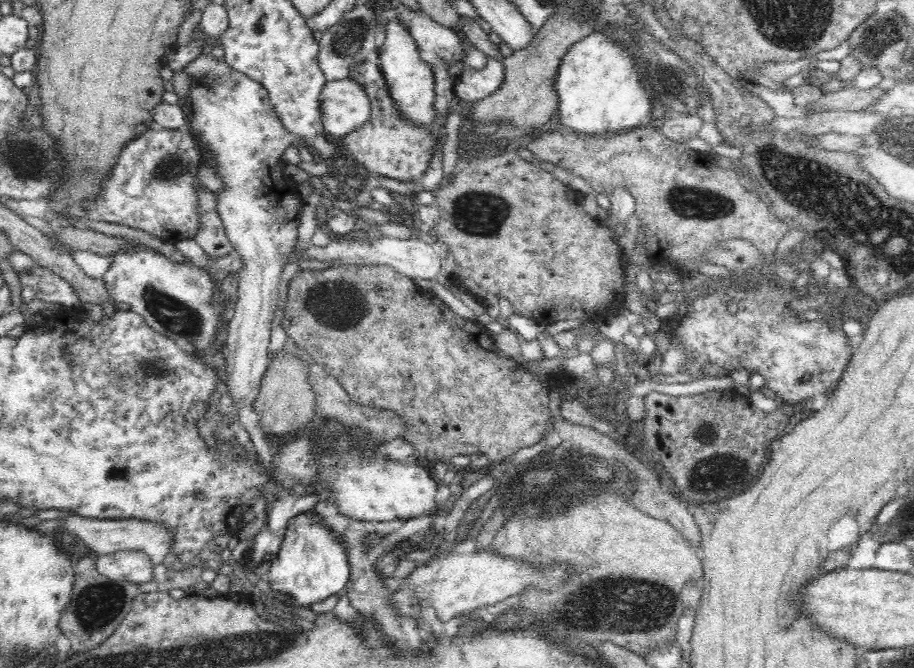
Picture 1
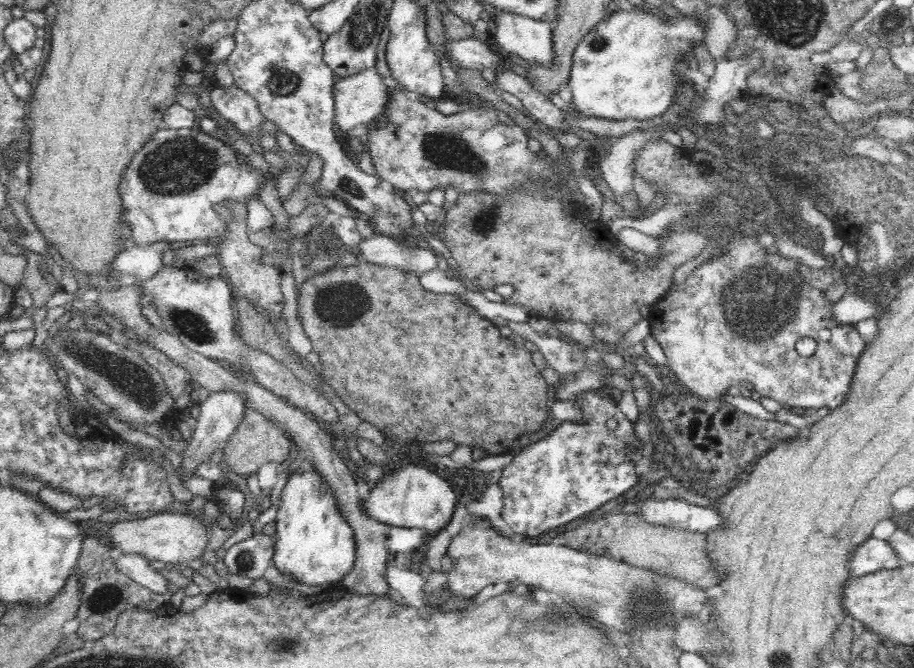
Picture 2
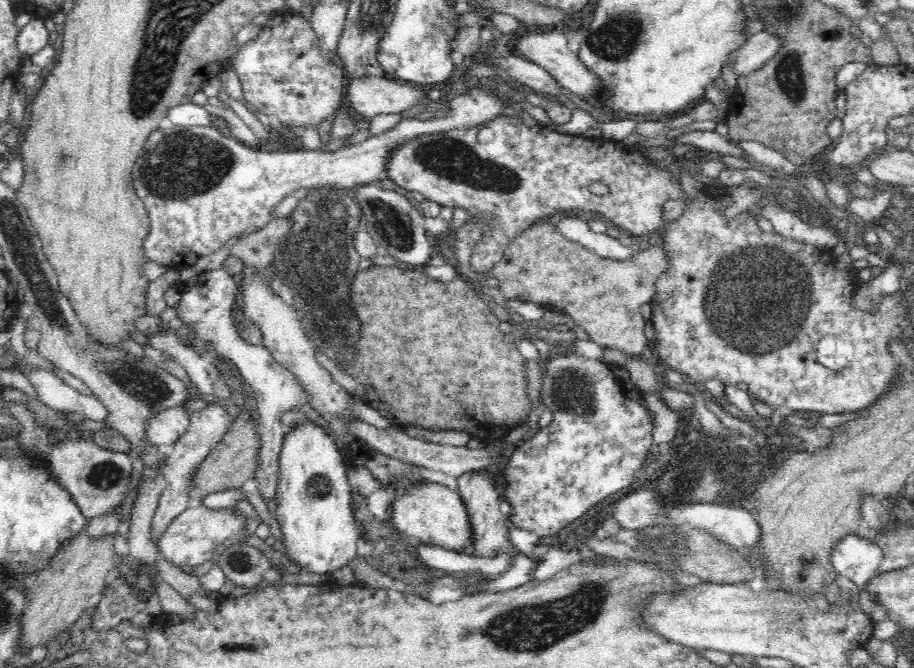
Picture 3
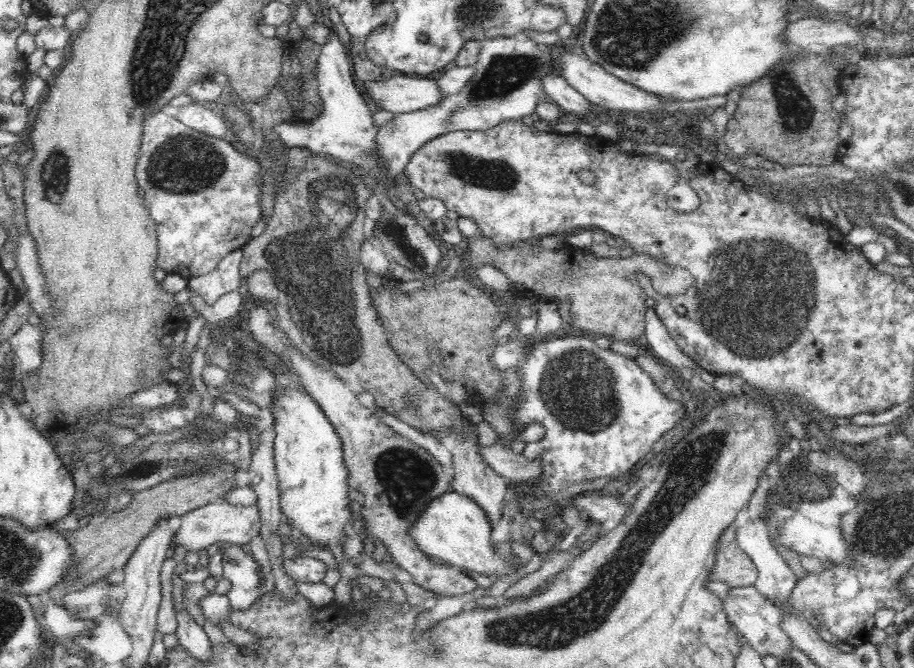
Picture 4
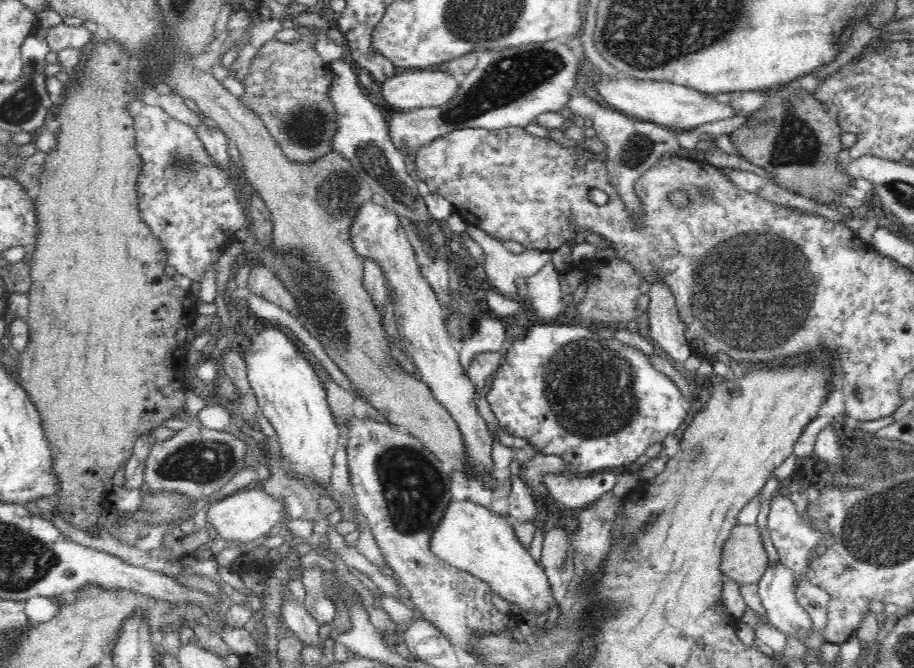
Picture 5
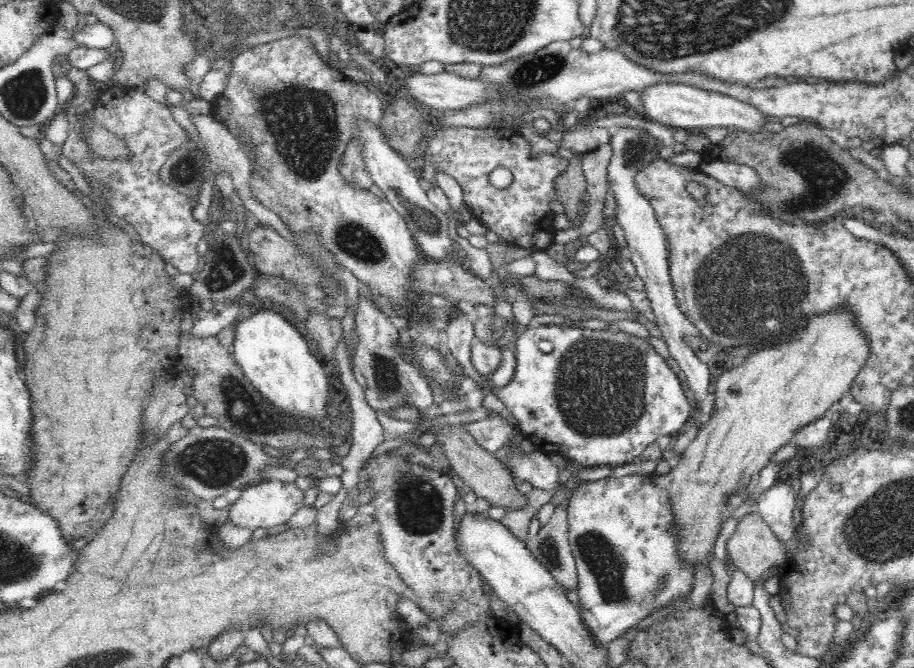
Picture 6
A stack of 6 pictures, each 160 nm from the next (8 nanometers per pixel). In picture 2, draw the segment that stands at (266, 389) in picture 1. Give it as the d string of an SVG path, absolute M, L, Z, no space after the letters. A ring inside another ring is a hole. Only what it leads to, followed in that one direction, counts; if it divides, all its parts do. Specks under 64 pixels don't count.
M247 409L236 433L226 442L223 448L224 461L230 470L240 477L247 478L252 474L257 474L258 470L268 462L283 462L284 456L290 454L291 441L286 436L285 431L266 418L264 414L253 409Z

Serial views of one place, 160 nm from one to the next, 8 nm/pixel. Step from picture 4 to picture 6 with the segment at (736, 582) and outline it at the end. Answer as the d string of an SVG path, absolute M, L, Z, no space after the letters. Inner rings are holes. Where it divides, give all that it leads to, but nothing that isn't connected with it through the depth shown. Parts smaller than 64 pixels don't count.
M751 512L739 519L735 530L725 540L728 558L738 570L744 572L750 580L758 580L766 570L773 566L785 566L787 551L782 541L772 532L772 529L758 512Z

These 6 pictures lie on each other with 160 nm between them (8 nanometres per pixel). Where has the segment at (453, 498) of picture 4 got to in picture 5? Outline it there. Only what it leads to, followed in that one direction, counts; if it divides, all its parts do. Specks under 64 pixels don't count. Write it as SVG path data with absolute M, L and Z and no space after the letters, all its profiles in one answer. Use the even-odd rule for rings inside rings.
M451 499L430 541L434 555L487 582L496 595L520 605L522 610L533 610L540 615L547 607L551 610L558 606L560 610L561 601L552 598L552 589L544 567L534 561L529 551L522 547L514 529L503 515L494 514L469 499Z

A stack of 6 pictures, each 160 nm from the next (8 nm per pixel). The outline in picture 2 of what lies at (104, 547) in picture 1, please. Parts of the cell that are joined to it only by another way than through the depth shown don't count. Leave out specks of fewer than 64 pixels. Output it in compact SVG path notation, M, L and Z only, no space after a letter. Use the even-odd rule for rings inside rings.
M162 513L144 519L114 521L108 524L106 536L110 545L120 550L120 554L140 554L149 560L174 563L183 571L187 566L198 570L206 563L207 548L211 541L202 521L184 513Z

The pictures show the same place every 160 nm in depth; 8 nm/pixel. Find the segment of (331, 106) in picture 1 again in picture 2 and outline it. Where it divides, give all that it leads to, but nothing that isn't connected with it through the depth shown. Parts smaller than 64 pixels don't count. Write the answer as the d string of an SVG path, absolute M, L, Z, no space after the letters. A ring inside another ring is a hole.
M374 67L336 79L333 97L334 122L346 132L360 124L368 124L383 112L389 88Z

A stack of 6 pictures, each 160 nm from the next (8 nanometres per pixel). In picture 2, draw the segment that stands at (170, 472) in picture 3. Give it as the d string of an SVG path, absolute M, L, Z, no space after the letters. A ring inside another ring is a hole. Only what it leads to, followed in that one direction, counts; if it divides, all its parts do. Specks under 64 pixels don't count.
M232 389L210 393L210 396L204 402L201 402L198 407L194 413L197 419L196 431L193 439L186 441L188 448L186 456L182 457L183 470L177 473L182 482L187 485L192 476L198 476L197 468L200 467L200 464L210 462L212 452L224 446L236 433L247 410L246 401L241 396L241 392Z

